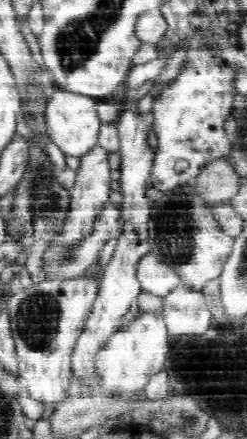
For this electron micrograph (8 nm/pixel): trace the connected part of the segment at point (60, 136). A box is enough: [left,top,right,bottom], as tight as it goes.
[46,88,102,157]

